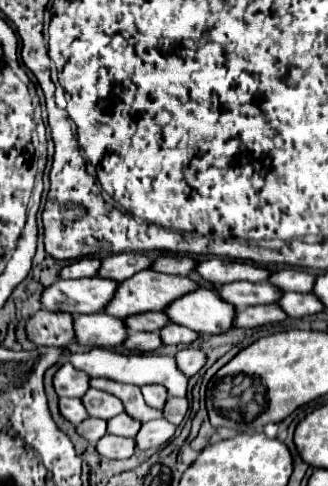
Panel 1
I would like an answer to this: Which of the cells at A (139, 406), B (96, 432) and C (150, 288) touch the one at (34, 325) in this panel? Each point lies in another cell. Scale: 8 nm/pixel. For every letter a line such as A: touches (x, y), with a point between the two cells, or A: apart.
A: apart
B: apart
C: apart

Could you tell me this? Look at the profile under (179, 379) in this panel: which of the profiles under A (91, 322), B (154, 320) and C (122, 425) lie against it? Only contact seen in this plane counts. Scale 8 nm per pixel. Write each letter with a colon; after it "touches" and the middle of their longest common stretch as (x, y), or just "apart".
A: touches (103, 347)
B: apart
C: apart

